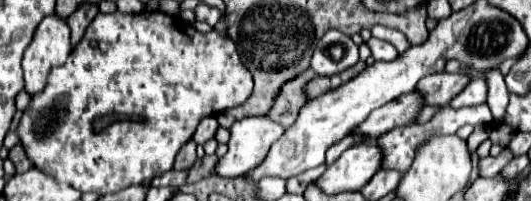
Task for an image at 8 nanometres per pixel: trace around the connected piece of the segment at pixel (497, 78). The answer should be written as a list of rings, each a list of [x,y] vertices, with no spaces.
[[[495,69],[495,71],[489,71],[485,73],[487,75],[487,87],[489,87],[489,97],[487,97],[487,105],[493,113],[493,127],[499,127],[501,125],[501,119],[505,115],[505,109],[507,109],[507,103],[509,103],[509,91],[505,87],[505,81],[503,81],[503,75]]]

